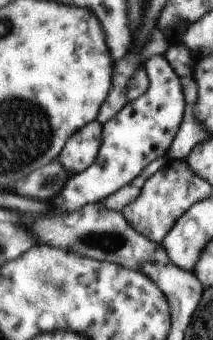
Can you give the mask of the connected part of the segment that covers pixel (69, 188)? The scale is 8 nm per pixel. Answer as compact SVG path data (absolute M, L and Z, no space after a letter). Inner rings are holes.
M165 56L146 59L144 68L150 81L147 91L127 102L114 118L102 125L102 144L97 159L85 171L70 176L64 188L51 199L55 212L74 212L87 204L99 204L141 175L151 161L167 156L184 118L186 103L182 83Z

